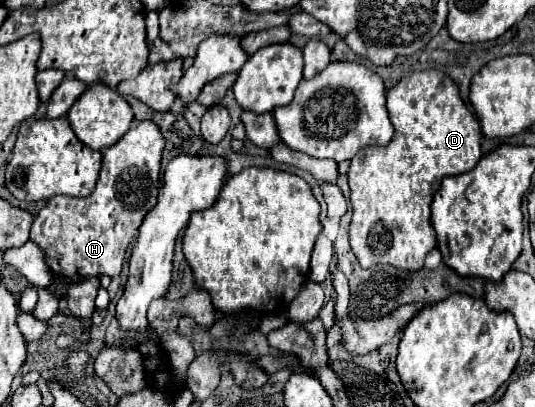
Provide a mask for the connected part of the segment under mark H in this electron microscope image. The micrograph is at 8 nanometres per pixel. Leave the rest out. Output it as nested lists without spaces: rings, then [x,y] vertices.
[[[139,121],[135,123],[121,141],[107,147],[103,151],[103,165],[99,173],[99,181],[95,191],[85,199],[73,197],[53,197],[47,205],[37,213],[31,225],[31,241],[39,245],[45,255],[45,263],[53,277],[63,277],[69,283],[79,283],[87,277],[117,277],[123,267],[123,257],[129,243],[137,237],[139,225],[143,217],[157,205],[159,195],[159,167],[161,167],[161,153],[165,147],[165,139],[159,127],[153,121]]]

